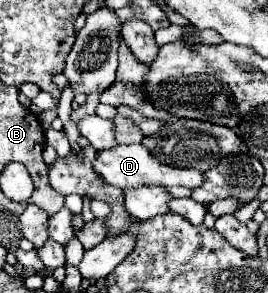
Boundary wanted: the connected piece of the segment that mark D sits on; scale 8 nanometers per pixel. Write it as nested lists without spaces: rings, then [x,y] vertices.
[[[119,145],[107,151],[97,151],[97,157],[93,159],[93,171],[107,181],[113,187],[119,189],[129,189],[129,187],[145,187],[145,185],[163,185],[163,187],[173,187],[173,185],[183,185],[183,187],[199,187],[203,183],[203,173],[195,169],[177,169],[177,167],[167,167],[161,165],[159,161],[153,159],[153,155],[141,145]]]

